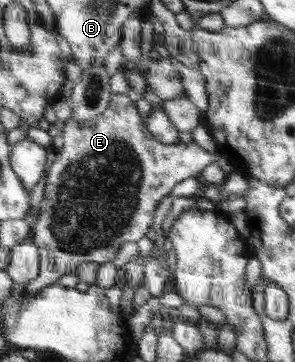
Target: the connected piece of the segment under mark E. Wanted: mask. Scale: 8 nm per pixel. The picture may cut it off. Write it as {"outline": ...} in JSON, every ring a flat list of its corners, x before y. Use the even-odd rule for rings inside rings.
{"outline":[[112,93,108,108,83,127,79,127,75,120,67,119,60,134,64,145,61,151,56,151,56,160,47,170,40,214,32,228,33,241,40,254,38,277,17,291,22,299,30,301,44,288,57,283,62,276,77,273,83,263,96,262,102,265,111,262,124,242,136,242,146,237,161,200,181,180,199,179,208,163,217,162,227,176,237,171,230,160,207,152,194,141,187,144,162,144,157,141,148,132,136,109,136,103,126,93]]}

